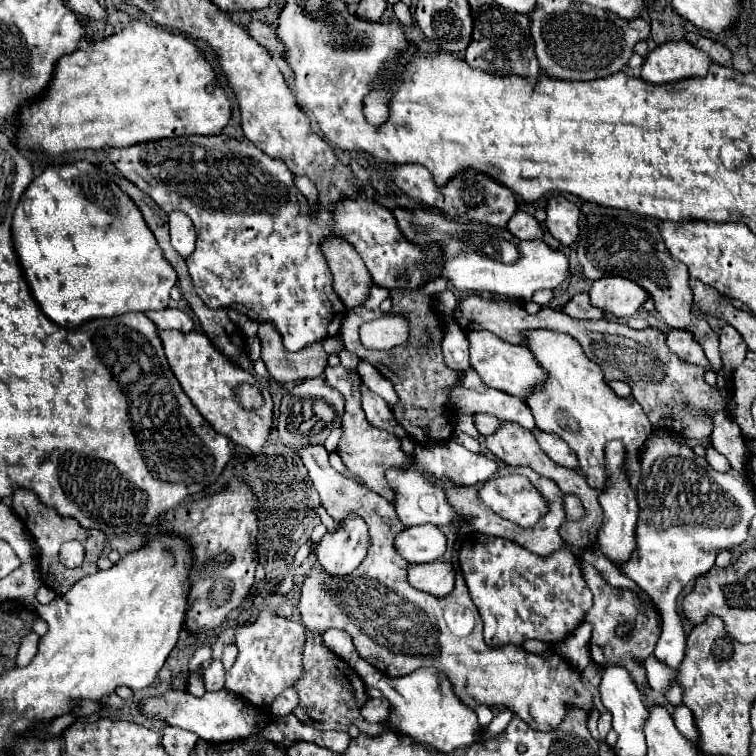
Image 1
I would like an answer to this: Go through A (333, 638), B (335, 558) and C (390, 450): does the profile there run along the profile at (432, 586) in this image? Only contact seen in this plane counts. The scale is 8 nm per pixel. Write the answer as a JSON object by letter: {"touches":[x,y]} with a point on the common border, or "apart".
{"A":"apart","B":"apart","C":"apart"}

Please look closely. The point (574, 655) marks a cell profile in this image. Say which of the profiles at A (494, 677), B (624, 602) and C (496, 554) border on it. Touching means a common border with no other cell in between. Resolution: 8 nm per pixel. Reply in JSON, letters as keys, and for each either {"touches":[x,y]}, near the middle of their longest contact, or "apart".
{"A":{"touches":[567,662]},"B":{"touches":[590,638]},"C":{"touches":[569,636]}}

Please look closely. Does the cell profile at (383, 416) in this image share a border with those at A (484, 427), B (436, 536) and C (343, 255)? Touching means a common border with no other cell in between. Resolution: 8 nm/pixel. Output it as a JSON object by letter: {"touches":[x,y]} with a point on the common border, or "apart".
{"A":"apart","B":"apart","C":"apart"}

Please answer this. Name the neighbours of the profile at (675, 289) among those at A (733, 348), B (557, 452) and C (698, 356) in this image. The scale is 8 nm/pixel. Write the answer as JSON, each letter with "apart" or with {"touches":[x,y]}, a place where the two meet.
{"A":{"touches":[719,352]},"B":"apart","C":{"touches":[697,342]}}

